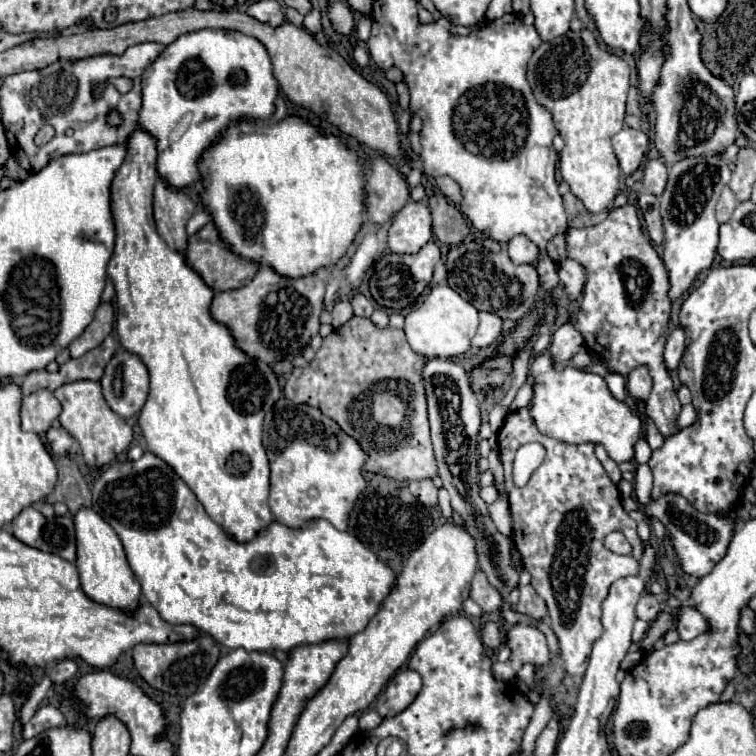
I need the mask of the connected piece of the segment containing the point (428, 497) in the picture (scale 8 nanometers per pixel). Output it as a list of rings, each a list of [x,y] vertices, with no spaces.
[[[421,480],[421,482],[409,482],[411,494],[427,508],[437,506],[437,488],[431,480]]]

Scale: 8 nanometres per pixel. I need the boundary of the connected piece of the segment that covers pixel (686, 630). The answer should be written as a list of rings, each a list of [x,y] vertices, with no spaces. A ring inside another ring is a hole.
[[[679,608],[677,610],[677,632],[681,636],[681,640],[689,642],[701,634],[705,634],[709,628],[707,618],[703,618],[701,612],[697,612],[695,608]]]

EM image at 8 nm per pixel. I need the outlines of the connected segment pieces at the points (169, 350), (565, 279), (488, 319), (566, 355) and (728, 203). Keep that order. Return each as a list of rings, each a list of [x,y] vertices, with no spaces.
[[[135,130],[129,138],[127,138],[127,156],[125,162],[121,164],[121,168],[117,170],[115,178],[113,178],[113,186],[111,186],[111,210],[113,210],[113,218],[115,218],[115,228],[117,228],[117,240],[115,240],[115,252],[111,256],[111,262],[107,266],[107,276],[113,280],[115,286],[115,304],[117,304],[117,336],[119,342],[123,346],[123,350],[135,354],[141,358],[141,362],[147,366],[149,376],[151,376],[151,390],[149,390],[149,398],[139,414],[139,428],[147,440],[147,450],[153,452],[155,456],[159,456],[161,460],[165,460],[181,478],[183,482],[195,492],[197,500],[203,504],[203,508],[207,510],[207,514],[221,526],[225,526],[225,530],[229,534],[233,534],[237,540],[251,540],[261,528],[265,528],[269,522],[273,522],[273,514],[267,506],[267,496],[269,496],[269,462],[267,462],[267,454],[265,448],[261,444],[261,430],[263,430],[263,418],[265,414],[273,408],[273,404],[279,400],[281,396],[281,388],[279,388],[279,380],[277,374],[273,372],[273,368],[269,364],[265,364],[265,368],[261,368],[261,362],[257,362],[255,358],[247,356],[243,350],[239,350],[235,346],[235,338],[231,334],[231,330],[217,322],[211,316],[211,300],[215,296],[215,292],[203,282],[203,278],[187,264],[187,258],[183,252],[175,252],[171,250],[165,240],[161,240],[161,236],[155,230],[155,222],[153,222],[153,184],[157,180],[157,168],[155,168],[155,160],[157,160],[157,148],[155,148],[155,140],[151,134],[143,132],[143,130]]]
[[[571,258],[567,260],[561,260],[557,264],[557,274],[559,274],[559,280],[561,284],[565,286],[565,292],[571,300],[579,298],[581,292],[583,292],[583,282],[585,282],[585,272],[583,272],[583,266]]]
[[[479,312],[479,328],[471,340],[471,346],[485,348],[491,346],[501,336],[501,318],[491,312]]]
[[[567,322],[555,330],[549,352],[555,362],[563,362],[571,360],[579,350],[583,350],[583,346],[585,346],[583,336],[573,328],[573,324]]]
[[[723,188],[723,194],[721,194],[719,202],[717,202],[717,222],[719,222],[719,224],[729,222],[735,206],[737,206],[737,200],[735,200],[733,192],[731,192],[729,188]]]

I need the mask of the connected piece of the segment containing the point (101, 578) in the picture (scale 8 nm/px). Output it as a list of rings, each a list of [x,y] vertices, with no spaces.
[[[79,508],[73,514],[73,522],[75,522],[75,536],[77,536],[75,566],[79,570],[81,588],[85,590],[85,594],[91,600],[105,606],[121,608],[125,612],[135,610],[141,600],[141,586],[125,560],[125,552],[115,530],[93,508]]]

